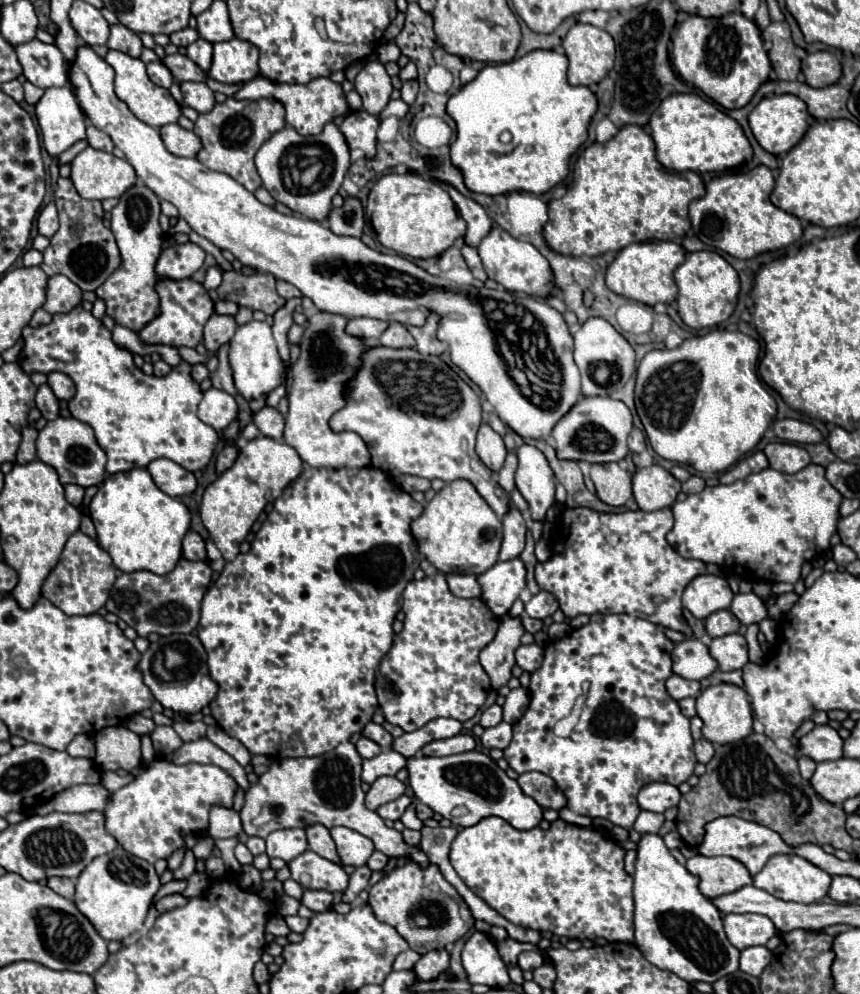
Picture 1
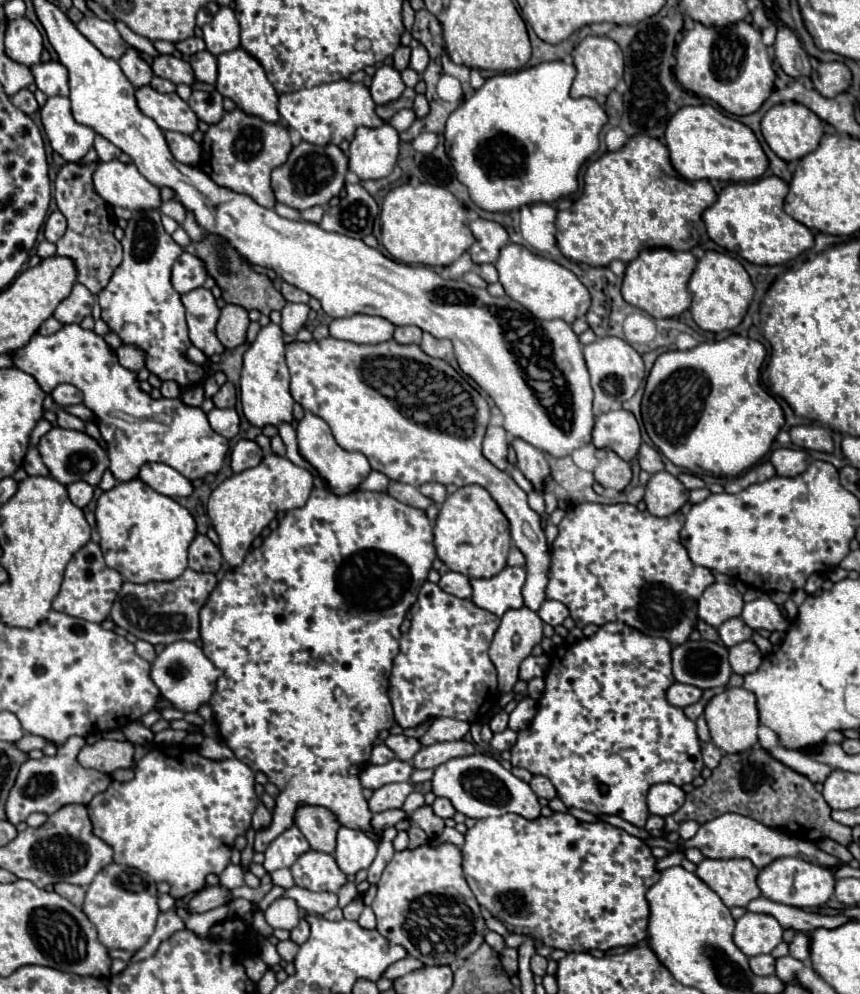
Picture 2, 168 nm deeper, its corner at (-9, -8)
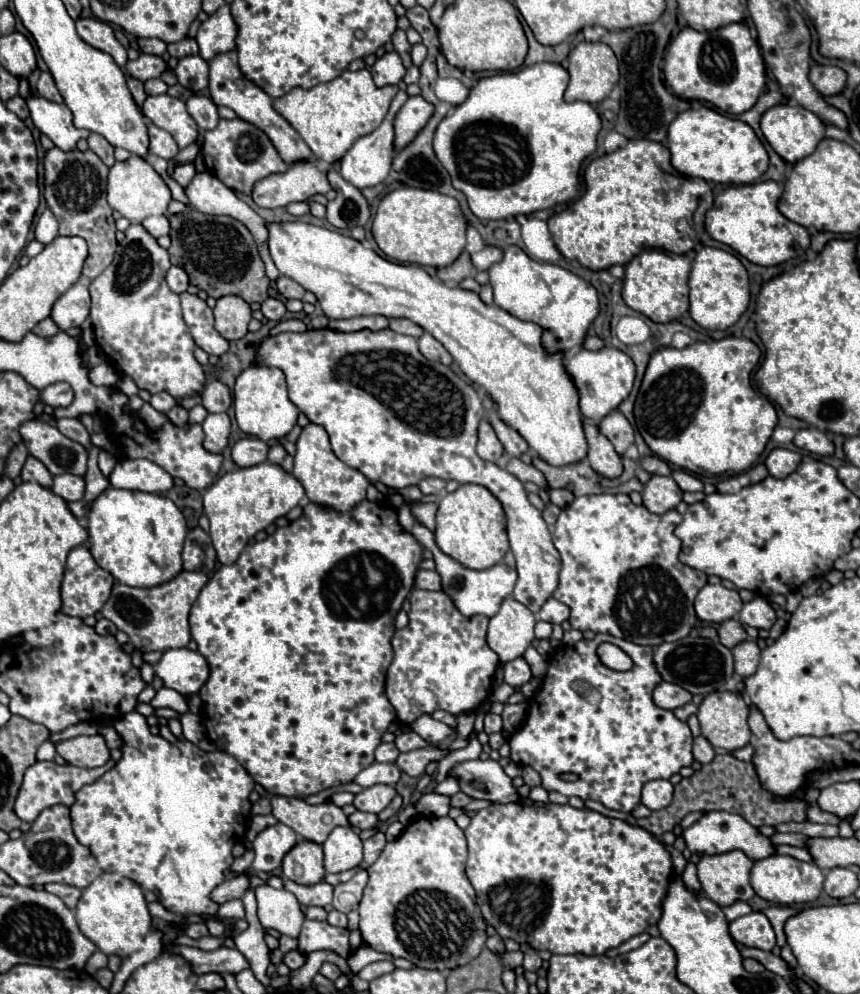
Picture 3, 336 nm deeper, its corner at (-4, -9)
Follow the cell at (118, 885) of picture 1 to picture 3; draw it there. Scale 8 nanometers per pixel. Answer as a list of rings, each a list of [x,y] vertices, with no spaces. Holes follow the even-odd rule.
[[[102,872],[80,896],[76,906],[76,922],[80,932],[90,938],[100,952],[106,956],[116,954],[120,958],[128,958],[138,952],[144,936],[150,932],[150,912],[142,894],[142,888],[114,872]]]

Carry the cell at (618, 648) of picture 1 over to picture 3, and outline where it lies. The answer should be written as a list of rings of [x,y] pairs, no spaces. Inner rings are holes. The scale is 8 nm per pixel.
[[[596,634],[594,640],[580,640],[572,646],[560,648],[548,662],[550,668],[544,684],[529,702],[526,724],[508,740],[512,748],[512,762],[532,766],[542,776],[542,786],[546,790],[558,790],[568,798],[578,796],[582,800],[598,800],[610,810],[630,812],[636,804],[640,804],[640,790],[648,780],[670,778],[682,766],[692,764],[692,732],[688,724],[678,720],[672,710],[662,710],[652,702],[652,690],[662,680],[652,664],[652,648],[608,634]],[[602,642],[620,646],[634,660],[634,668],[628,672],[608,670],[596,656],[596,648]],[[562,772],[574,772],[578,774],[578,780],[564,782],[558,778]]]

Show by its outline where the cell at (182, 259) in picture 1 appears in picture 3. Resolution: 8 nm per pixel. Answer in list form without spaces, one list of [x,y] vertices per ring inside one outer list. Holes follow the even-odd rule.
[[[172,266],[172,268],[168,270],[166,282],[168,282],[170,290],[176,292],[176,294],[186,292],[186,288],[188,288],[188,276],[186,276],[186,272],[184,272],[180,266]]]

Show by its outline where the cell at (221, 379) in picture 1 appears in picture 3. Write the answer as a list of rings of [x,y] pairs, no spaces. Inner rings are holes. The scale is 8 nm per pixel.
[[[209,380],[202,390],[202,406],[208,412],[226,412],[232,404],[230,390],[221,381]]]

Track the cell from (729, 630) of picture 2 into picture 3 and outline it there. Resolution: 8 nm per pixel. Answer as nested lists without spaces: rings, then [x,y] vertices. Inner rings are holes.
[[[726,620],[726,622],[722,622],[720,626],[718,626],[718,638],[720,638],[720,642],[726,646],[726,648],[734,648],[736,644],[740,644],[740,642],[744,642],[746,638],[748,638],[748,634],[746,634],[746,630],[744,630],[744,626],[738,622],[738,620]]]

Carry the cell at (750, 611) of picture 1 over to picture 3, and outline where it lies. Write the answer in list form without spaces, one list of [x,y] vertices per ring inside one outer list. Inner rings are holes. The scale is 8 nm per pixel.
[[[756,596],[754,600],[746,602],[742,612],[738,614],[738,620],[746,626],[754,626],[754,628],[764,628],[770,630],[772,624],[776,622],[776,614],[772,610],[772,606],[768,604],[766,598]]]

